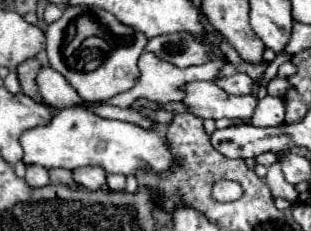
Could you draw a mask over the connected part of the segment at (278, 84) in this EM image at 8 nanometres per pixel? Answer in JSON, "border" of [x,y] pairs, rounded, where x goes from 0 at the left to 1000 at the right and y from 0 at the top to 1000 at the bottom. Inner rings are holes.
{"border":[[[884,329],[884,338],[859,364],[865,416],[891,416],[891,424],[904,424],[904,433],[910,433],[910,416],[923,416],[923,381],[936,381],[929,338],[897,338],[897,329]]]}

